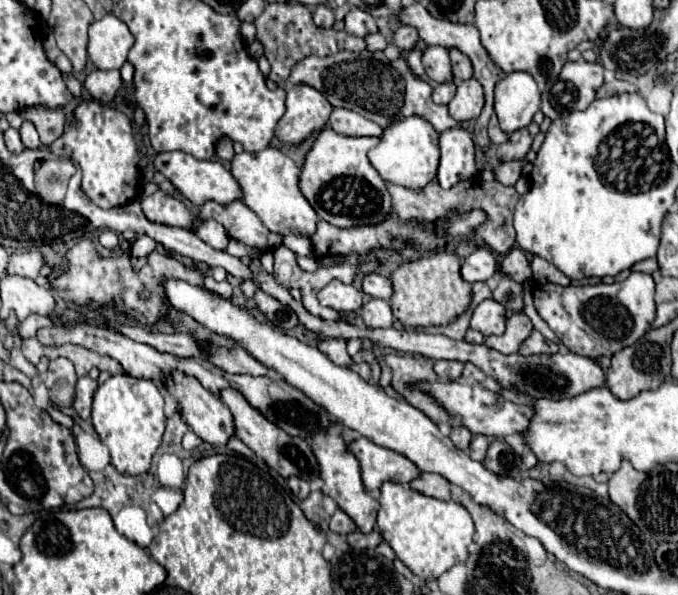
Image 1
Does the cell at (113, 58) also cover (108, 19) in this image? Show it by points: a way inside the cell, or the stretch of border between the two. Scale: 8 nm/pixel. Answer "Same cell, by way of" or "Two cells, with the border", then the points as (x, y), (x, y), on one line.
Same cell, by way of (108, 41)

